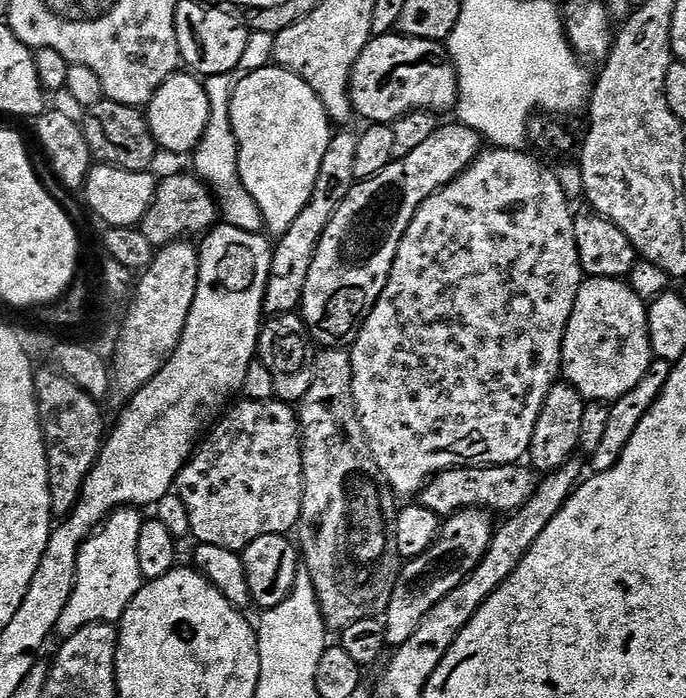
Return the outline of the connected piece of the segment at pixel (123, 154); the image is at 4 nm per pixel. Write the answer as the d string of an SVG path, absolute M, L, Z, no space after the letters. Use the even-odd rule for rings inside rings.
M106 98L83 113L82 127L92 155L99 163L135 172L146 172L153 167L151 164L156 160L158 145L152 137L147 115L141 109Z

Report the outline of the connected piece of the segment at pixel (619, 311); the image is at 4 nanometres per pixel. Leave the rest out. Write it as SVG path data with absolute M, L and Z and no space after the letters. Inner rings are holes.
M588 278L578 290L578 298L574 298L574 310L570 314L570 322L566 326L566 334L562 342L562 376L567 383L584 396L585 401L602 400L611 402L622 398L634 390L634 385L650 370L653 362L650 334L648 333L648 304L624 280L610 278Z

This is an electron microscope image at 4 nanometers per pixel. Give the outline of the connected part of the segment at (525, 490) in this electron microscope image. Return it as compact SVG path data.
M523 463L486 464L475 468L448 468L432 477L418 493L418 502L426 510L434 510L441 518L447 518L466 508L483 508L489 513L518 511L536 491L538 483L531 467Z

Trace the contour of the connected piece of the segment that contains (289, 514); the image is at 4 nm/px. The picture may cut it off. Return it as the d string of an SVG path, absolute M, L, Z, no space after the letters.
M275 398L271 400L245 400L233 403L211 425L210 431L201 439L198 447L191 453L190 459L185 463L184 469L178 474L174 490L186 502L186 511L190 514L191 539L196 544L209 544L210 546L226 546L232 552L243 553L254 538L262 538L266 534L283 536L291 533L299 525L300 511L302 510L302 494L304 493L304 471L302 470L302 450L300 449L300 422L298 412L291 403Z

